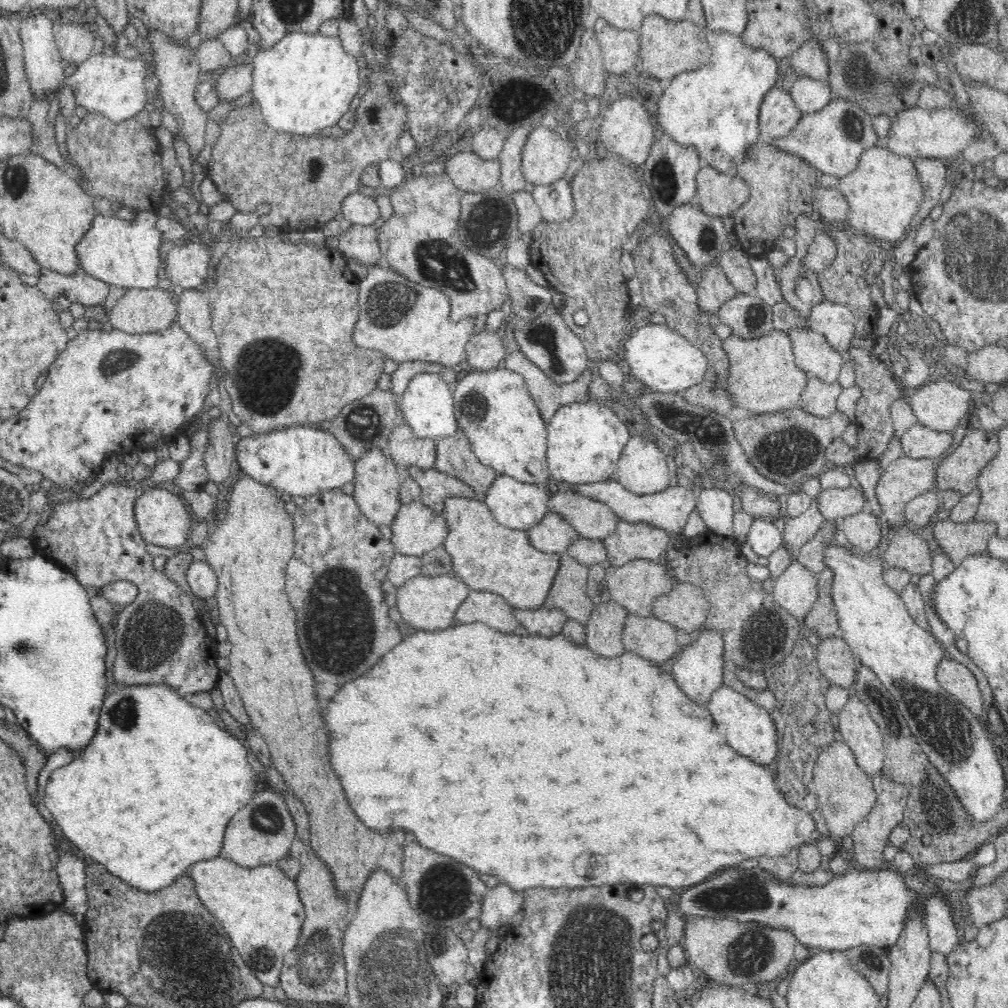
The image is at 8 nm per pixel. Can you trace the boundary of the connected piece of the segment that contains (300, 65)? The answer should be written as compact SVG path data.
M289 32L272 49L260 50L251 62L251 91L268 126L291 134L314 134L316 130L336 125L349 111L352 100L358 96L358 90L363 88L358 63L360 58L346 52L338 37L320 33Z

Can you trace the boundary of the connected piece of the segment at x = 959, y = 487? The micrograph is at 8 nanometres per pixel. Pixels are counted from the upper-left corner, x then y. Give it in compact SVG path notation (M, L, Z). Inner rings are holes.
M968 432L958 448L935 468L935 484L942 490L954 490L960 494L974 490L981 471L998 452L995 432Z

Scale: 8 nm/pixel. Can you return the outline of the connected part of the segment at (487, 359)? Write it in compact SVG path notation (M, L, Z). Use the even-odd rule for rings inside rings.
M495 331L474 333L466 342L466 359L473 370L496 369L504 356L504 340Z

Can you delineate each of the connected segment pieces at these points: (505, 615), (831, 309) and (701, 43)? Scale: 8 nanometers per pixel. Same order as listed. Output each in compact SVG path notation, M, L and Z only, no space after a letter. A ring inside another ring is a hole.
M470 590L468 597L464 600L458 610L456 610L455 622L456 623L474 623L483 622L492 628L496 628L503 633L512 633L515 630L518 622L513 615L514 606L508 604L502 596L487 591L474 591Z
M823 300L811 308L807 320L810 328L822 333L832 348L843 351L850 347L856 332L855 316L842 303Z
M649 15L642 22L639 34L639 56L642 58L643 67L646 72L652 72L654 76L662 80L670 80L678 73L690 72L711 58L711 47L707 43L708 31L694 22L667 20L659 15Z

